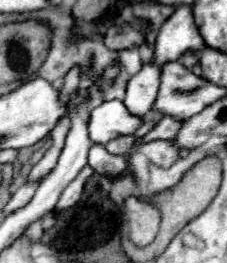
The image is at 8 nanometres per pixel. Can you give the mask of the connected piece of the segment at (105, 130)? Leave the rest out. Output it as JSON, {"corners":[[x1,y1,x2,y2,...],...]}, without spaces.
{"corners":[[104,101,92,109,88,131,94,143,106,145,116,137,132,135,142,123,142,117,132,115,122,101]]}

